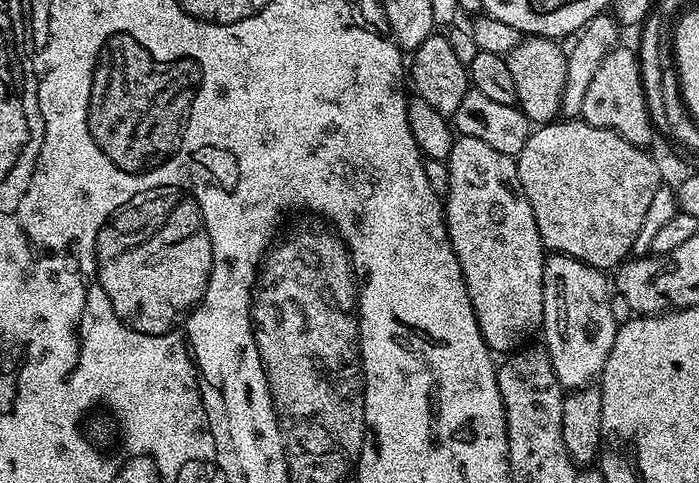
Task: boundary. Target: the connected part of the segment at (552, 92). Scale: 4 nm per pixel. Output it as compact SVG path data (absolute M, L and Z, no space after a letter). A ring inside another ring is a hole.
M528 36L507 54L510 74L514 77L514 86L518 89L516 104L526 114L533 125L539 126L555 121L560 116L562 90L566 90L565 49L559 48L555 39L547 36Z

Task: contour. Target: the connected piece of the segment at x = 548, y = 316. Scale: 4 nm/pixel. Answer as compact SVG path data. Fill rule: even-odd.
M552 254L544 261L543 347L565 390L589 387L603 372L606 358L610 358L618 319L612 313L610 280L604 276L607 275L601 269L578 258Z

